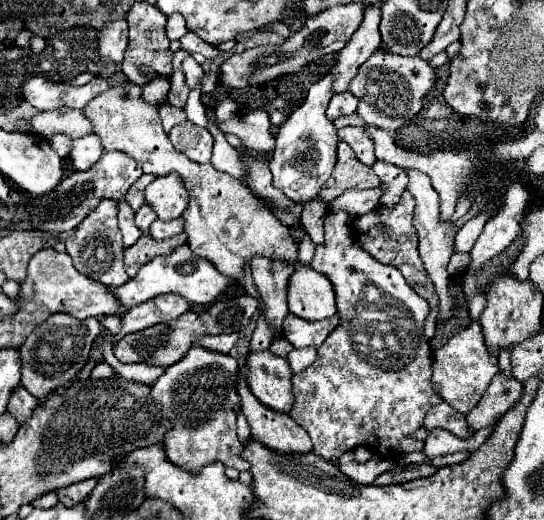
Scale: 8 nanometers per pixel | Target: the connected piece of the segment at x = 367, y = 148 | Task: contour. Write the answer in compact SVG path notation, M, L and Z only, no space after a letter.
M342 127L342 129L338 129L338 137L354 149L356 157L364 165L374 165L376 163L374 141L372 141L368 129L364 129L364 127Z

